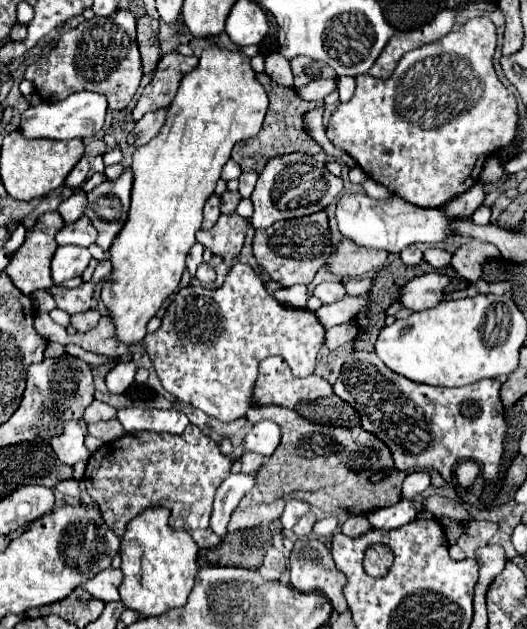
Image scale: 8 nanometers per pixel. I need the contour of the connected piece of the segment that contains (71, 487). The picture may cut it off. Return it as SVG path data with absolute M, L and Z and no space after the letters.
M75 480L59 482L55 488L57 488L63 496L71 496L71 498L77 498L77 496L79 496L79 483Z

